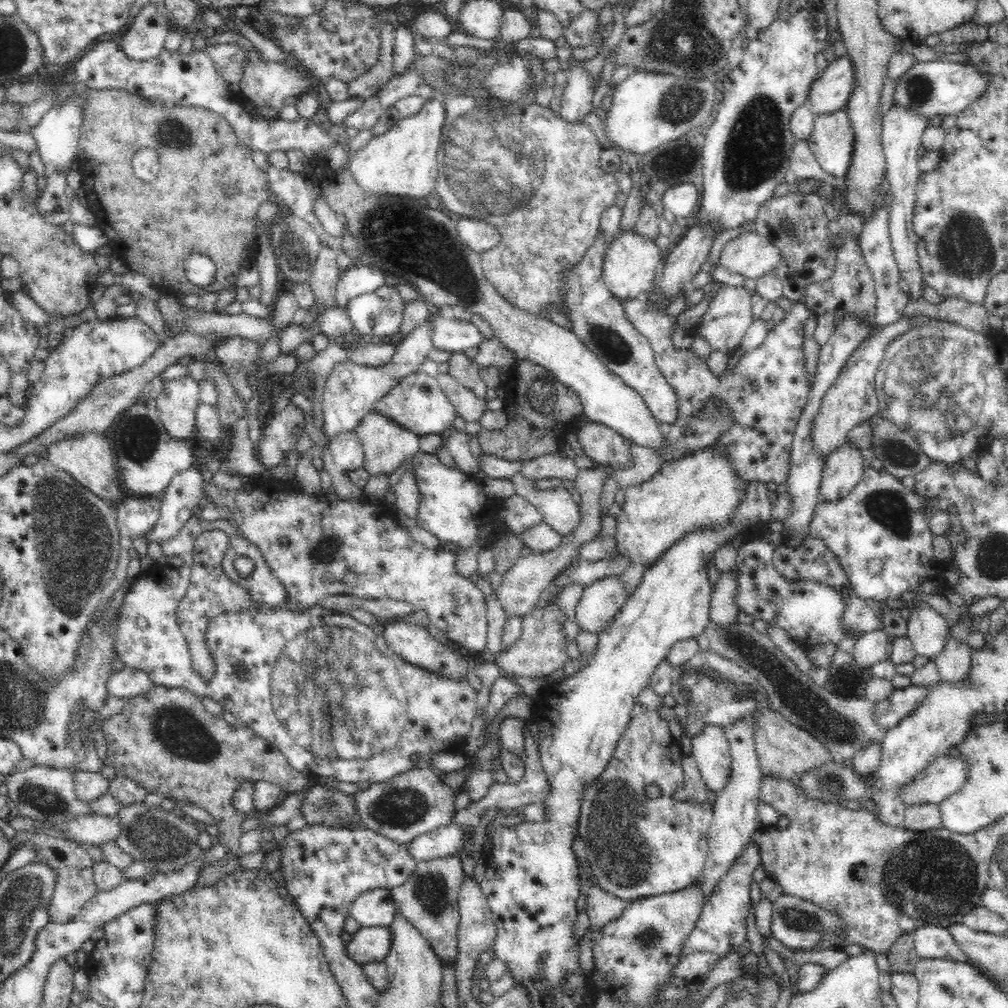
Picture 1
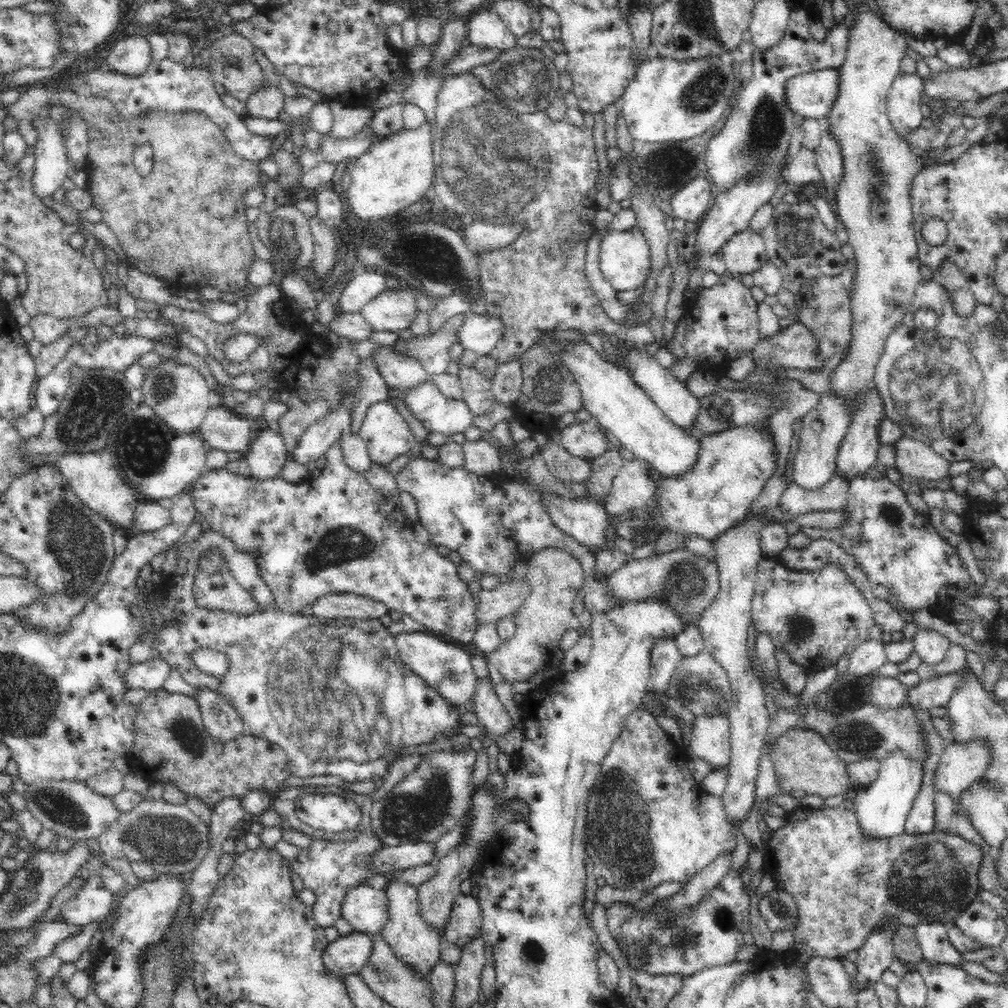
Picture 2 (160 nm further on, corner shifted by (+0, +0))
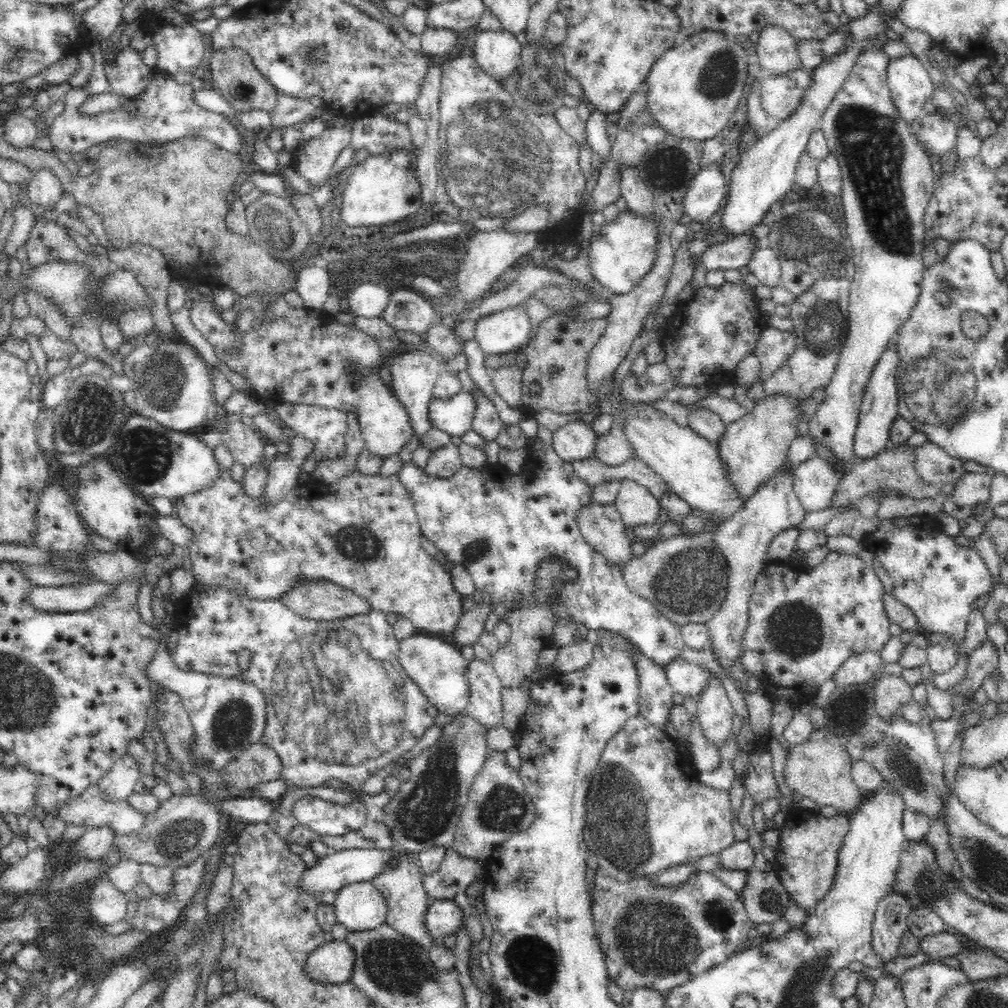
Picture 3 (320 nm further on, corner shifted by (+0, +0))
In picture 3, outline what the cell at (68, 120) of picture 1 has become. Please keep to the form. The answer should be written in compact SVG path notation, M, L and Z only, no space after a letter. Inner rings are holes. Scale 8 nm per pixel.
M48 167L37 170L26 190L30 202L42 210L53 210L64 190L58 177Z

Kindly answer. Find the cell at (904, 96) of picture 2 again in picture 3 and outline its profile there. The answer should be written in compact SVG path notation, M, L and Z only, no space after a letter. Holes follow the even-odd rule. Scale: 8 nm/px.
M910 50L900 58L888 58L886 80L900 117L908 125L924 115L923 106L934 94L935 86L925 64Z

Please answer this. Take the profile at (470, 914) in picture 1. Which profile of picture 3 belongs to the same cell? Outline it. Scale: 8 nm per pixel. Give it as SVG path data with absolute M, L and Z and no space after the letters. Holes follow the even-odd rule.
M430 899L424 916L425 928L433 940L455 934L462 922L462 910L454 899Z

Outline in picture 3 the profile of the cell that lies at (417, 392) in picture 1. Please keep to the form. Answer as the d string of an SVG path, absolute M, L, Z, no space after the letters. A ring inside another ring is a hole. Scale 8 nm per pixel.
M462 389L450 398L433 398L428 410L433 427L447 432L450 437L461 438L472 429L476 401L473 393Z

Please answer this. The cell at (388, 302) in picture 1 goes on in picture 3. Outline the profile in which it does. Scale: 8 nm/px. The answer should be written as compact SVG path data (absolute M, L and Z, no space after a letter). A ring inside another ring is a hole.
M391 288L389 305L381 317L396 330L410 330L421 334L438 321L432 305L433 300L422 297L411 288Z

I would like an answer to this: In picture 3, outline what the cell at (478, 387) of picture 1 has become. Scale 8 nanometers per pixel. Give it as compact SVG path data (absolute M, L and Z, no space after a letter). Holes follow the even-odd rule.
M482 390L475 392L473 395L476 401L476 412L473 418L472 429L480 435L486 444L498 437L498 433L503 428L503 422L495 404L485 397Z

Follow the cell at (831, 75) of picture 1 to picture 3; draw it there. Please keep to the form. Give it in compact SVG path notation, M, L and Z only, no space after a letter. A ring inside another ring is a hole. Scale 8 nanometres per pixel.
M805 69L778 76L764 75L758 88L764 113L778 120L788 119L799 108L804 90L810 82L812 75Z

